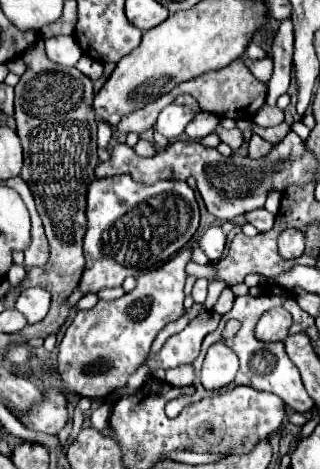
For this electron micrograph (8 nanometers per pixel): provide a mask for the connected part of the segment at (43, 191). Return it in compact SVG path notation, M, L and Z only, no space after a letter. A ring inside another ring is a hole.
M38 39L26 53L22 55L26 63L26 73L20 77L20 83L16 85L16 131L24 147L24 167L22 167L22 177L28 183L34 199L36 199L36 209L44 221L46 237L50 243L50 259L44 267L32 267L28 271L28 281L24 281L24 287L34 287L40 285L52 293L52 307L50 313L46 315L44 321L40 321L40 339L46 339L48 335L56 335L60 327L68 321L70 307L68 307L68 297L72 291L78 287L80 277L84 273L84 255L82 255L82 239L86 233L86 195L88 195L88 185L96 179L94 169L98 159L96 151L96 119L94 119L94 109L92 109L92 81L80 73L76 67L64 67L52 63L46 53L44 53L44 41Z

